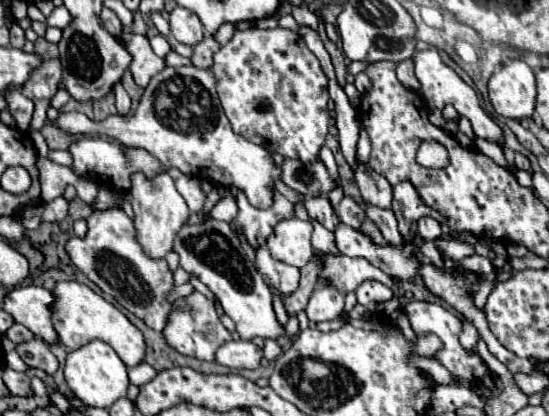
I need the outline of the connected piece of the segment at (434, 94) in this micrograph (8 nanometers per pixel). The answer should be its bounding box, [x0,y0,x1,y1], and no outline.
[414,47,502,143]

